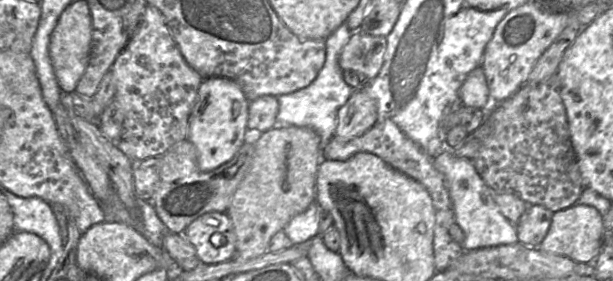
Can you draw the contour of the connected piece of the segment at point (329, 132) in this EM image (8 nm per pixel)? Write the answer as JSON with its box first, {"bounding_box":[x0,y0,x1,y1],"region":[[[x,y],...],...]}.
{"bounding_box":[277,23,354,163],"region":[[[346,23],[340,25],[326,38],[325,62],[316,79],[306,88],[277,97],[279,103],[277,122],[299,127],[310,127],[319,134],[321,139],[320,163],[324,160],[324,148],[335,134],[338,122],[338,111],[354,91],[352,87],[345,82],[338,62],[341,50],[349,41],[352,33],[353,31],[349,29]]]}

